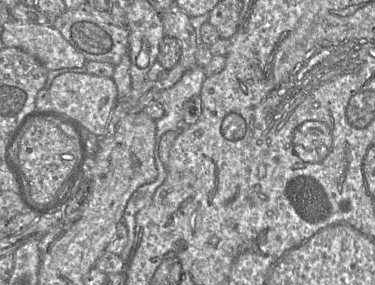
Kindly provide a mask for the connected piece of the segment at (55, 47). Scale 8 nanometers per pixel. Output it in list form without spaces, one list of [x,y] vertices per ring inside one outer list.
[[[10,19],[1,28],[4,47],[20,48],[37,58],[48,70],[85,66],[87,59],[52,24],[35,24]]]

